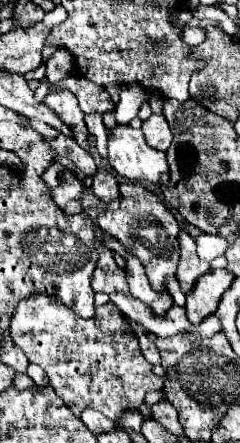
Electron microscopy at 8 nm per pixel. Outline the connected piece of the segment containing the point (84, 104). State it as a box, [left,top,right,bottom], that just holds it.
[50,76,116,116]

